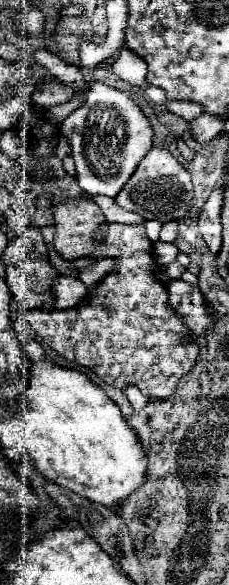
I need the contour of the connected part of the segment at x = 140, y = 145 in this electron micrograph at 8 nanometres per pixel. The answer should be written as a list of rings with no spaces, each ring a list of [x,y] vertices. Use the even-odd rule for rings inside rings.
[[[100,81],[90,83],[86,103],[62,121],[60,133],[72,149],[80,189],[88,195],[116,197],[116,191],[124,187],[136,163],[154,145],[154,129],[140,107],[126,93]]]

